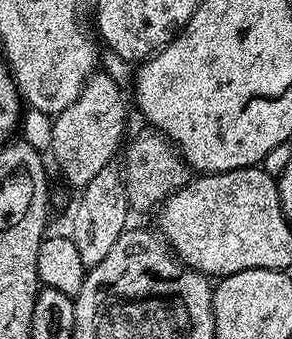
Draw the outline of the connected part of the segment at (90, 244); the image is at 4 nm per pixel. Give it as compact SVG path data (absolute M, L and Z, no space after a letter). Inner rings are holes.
M112 165L103 168L103 172L97 173L95 180L88 182L80 194L81 199L77 202L77 211L73 214L71 237L79 250L82 264L88 268L99 264L99 260L105 259L107 252L115 248L121 234L124 234L127 229L125 221L128 220L129 214L131 215L131 207L125 195L122 171L116 170Z

